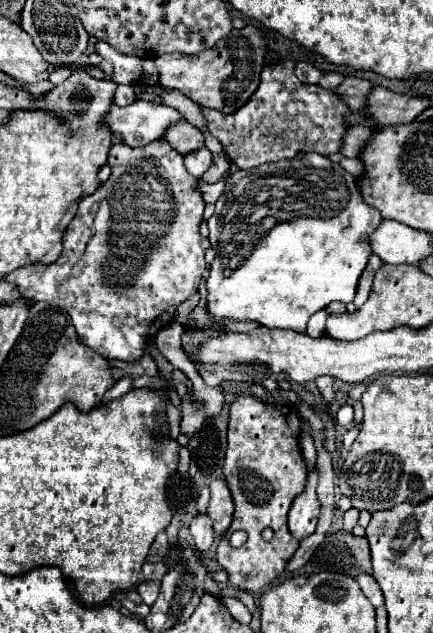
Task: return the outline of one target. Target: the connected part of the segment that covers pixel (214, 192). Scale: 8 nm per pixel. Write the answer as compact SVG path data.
M198 181L196 189L202 193L202 197L204 197L206 203L216 203L218 197L222 195L222 191L224 191L224 185L226 185L226 181L218 181L218 183L214 183L214 185L208 185L208 183Z

